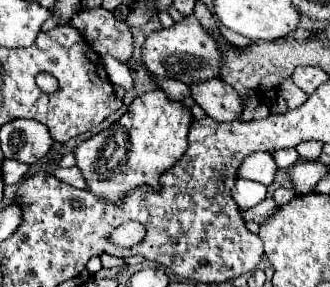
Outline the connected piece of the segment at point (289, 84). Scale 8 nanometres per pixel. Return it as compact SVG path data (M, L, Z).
M287 78L287 80L279 86L279 90L281 90L281 96L285 98L289 110L299 108L299 106L303 104L303 100L307 100L307 94L305 94L301 88L297 88L291 78Z

